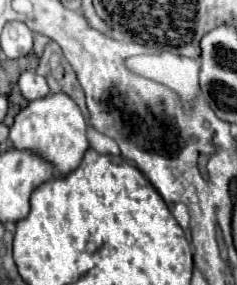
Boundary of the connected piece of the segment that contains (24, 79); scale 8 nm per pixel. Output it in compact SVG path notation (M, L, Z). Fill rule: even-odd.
M31 70L23 72L21 78L19 78L19 88L21 88L21 94L27 98L27 100L39 100L41 96L47 96L49 94L49 86L47 86L47 80Z

